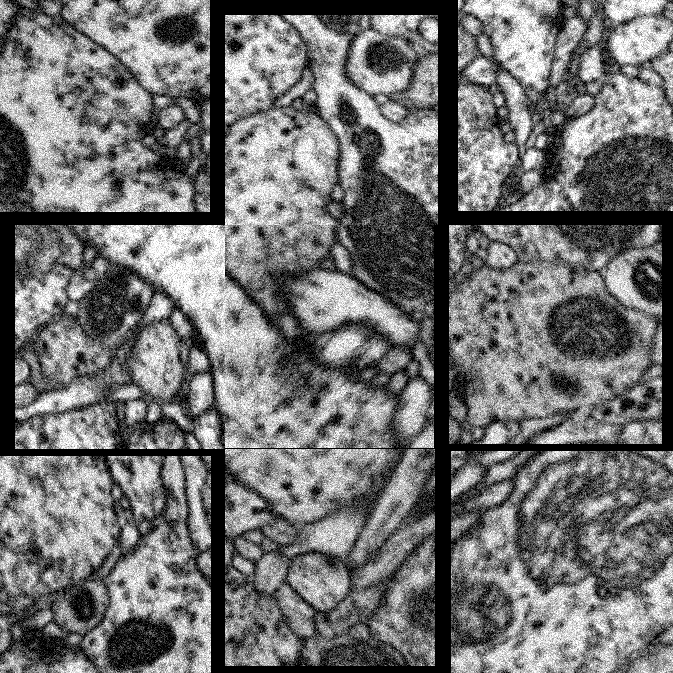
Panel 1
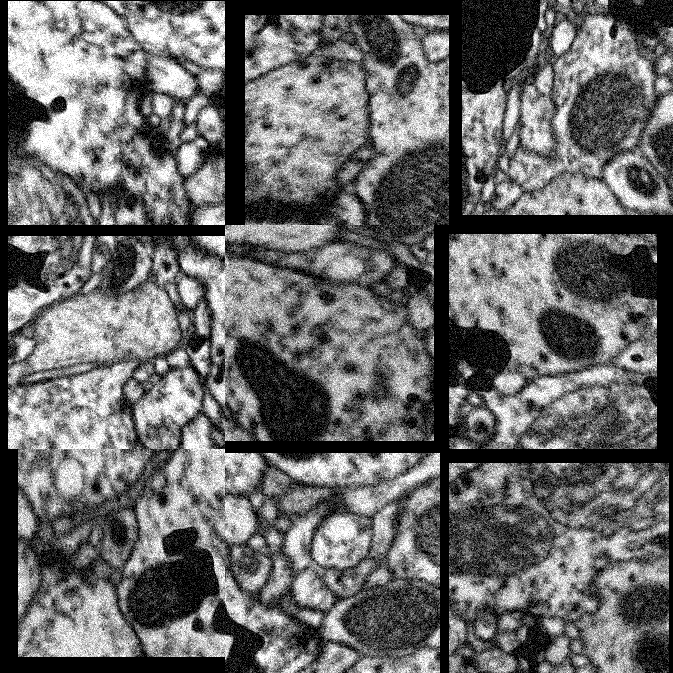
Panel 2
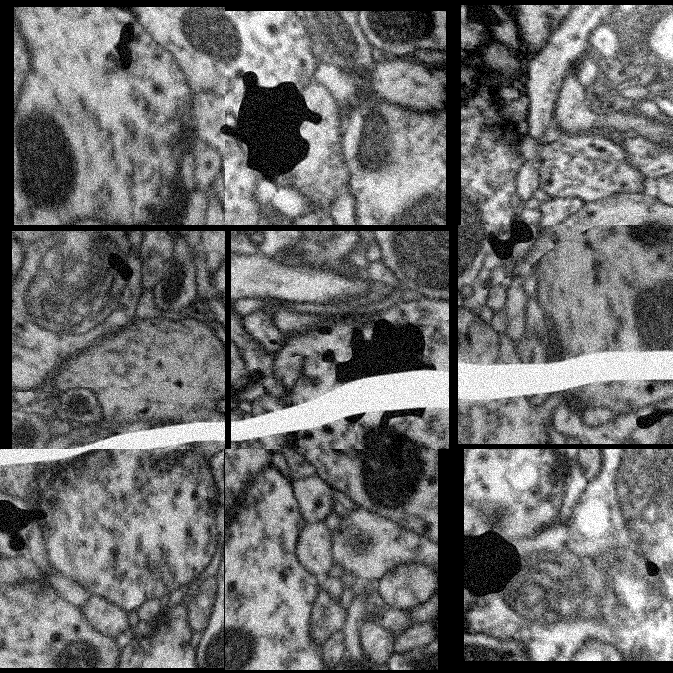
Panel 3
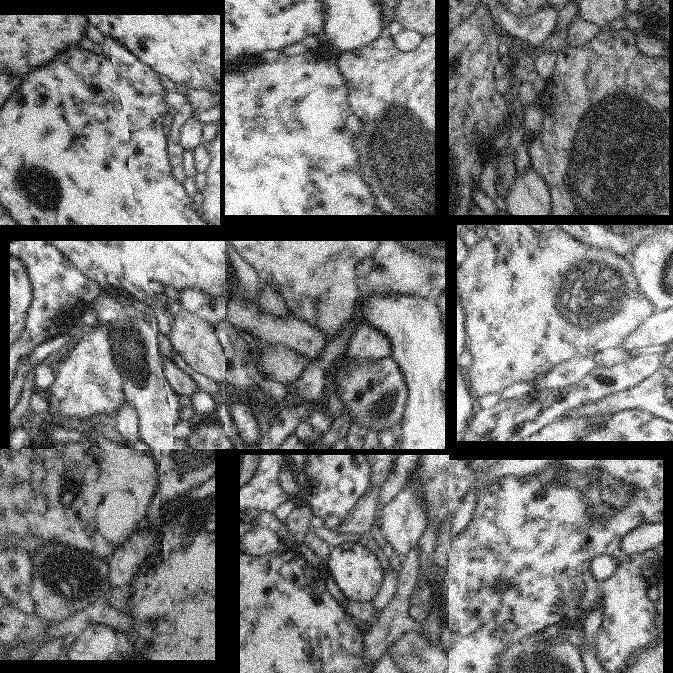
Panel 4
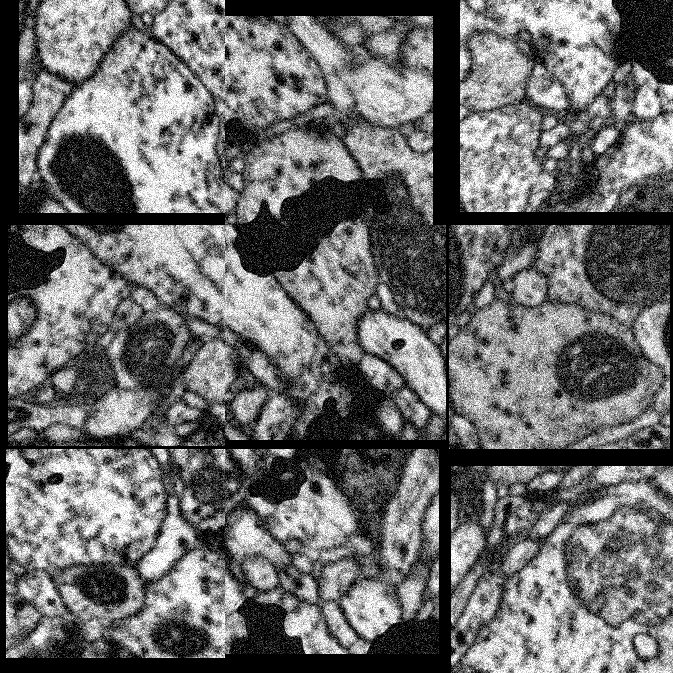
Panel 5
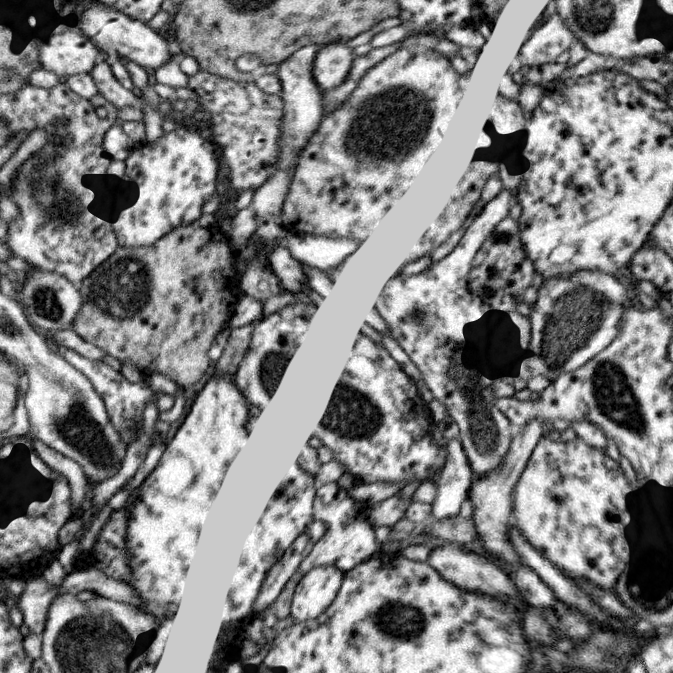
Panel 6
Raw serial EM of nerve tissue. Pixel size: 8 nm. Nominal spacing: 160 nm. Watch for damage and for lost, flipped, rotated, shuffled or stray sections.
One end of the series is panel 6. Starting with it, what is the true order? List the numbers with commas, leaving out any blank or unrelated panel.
6, 4, 5, 1, 2, 3

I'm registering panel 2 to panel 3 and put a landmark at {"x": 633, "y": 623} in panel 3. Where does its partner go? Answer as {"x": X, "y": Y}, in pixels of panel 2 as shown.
{"x": 523, "y": 571}

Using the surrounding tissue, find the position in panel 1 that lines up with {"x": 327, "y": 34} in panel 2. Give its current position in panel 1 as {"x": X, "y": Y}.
{"x": 300, "y": 88}

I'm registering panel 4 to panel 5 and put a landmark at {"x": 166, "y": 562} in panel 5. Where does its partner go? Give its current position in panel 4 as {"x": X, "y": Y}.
{"x": 143, "y": 544}

